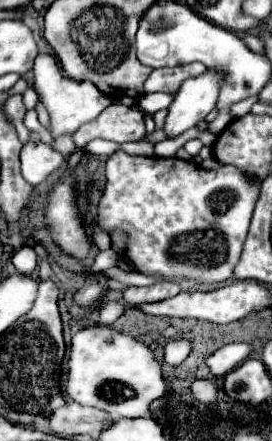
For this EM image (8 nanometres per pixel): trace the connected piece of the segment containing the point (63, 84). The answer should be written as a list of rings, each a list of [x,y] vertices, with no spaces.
[[[51,53],[37,55],[33,75],[35,75],[35,89],[43,97],[43,103],[49,111],[49,133],[53,139],[61,135],[73,135],[83,123],[95,119],[107,105],[111,105],[111,99],[105,97],[91,81],[67,79]]]

